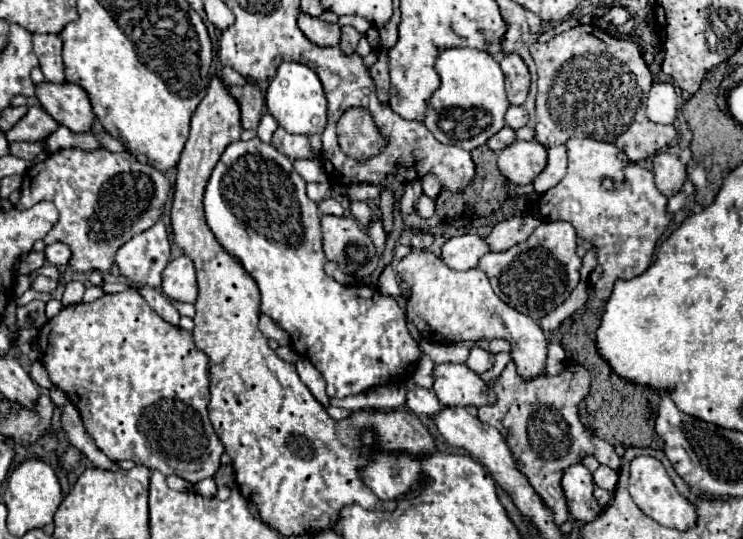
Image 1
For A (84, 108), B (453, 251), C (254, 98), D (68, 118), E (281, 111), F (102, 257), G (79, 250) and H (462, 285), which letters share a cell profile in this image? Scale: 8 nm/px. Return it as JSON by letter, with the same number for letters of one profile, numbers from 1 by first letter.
{"A":1,"B":2,"C":3,"D":1,"E":4,"F":5,"G":5,"H":6}

